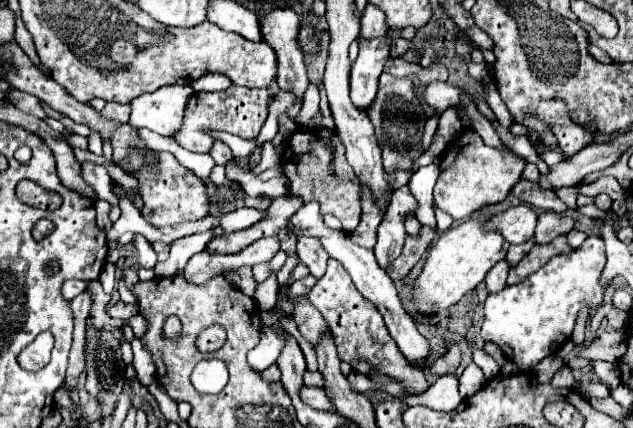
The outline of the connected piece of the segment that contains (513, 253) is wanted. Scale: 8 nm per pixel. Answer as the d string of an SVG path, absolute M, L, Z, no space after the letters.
M534 237L521 245L510 245L505 257L510 267L516 266L521 261L521 259L523 259L523 257L532 249L534 245Z

